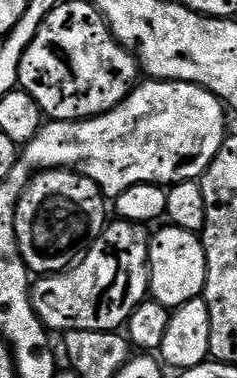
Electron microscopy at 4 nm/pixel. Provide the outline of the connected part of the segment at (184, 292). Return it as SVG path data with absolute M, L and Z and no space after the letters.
M167 223L164 229L151 233L149 247L149 293L156 301L160 301L165 308L174 310L179 305L189 303L195 297L203 296L207 264L205 251L199 233L190 233L181 227Z

